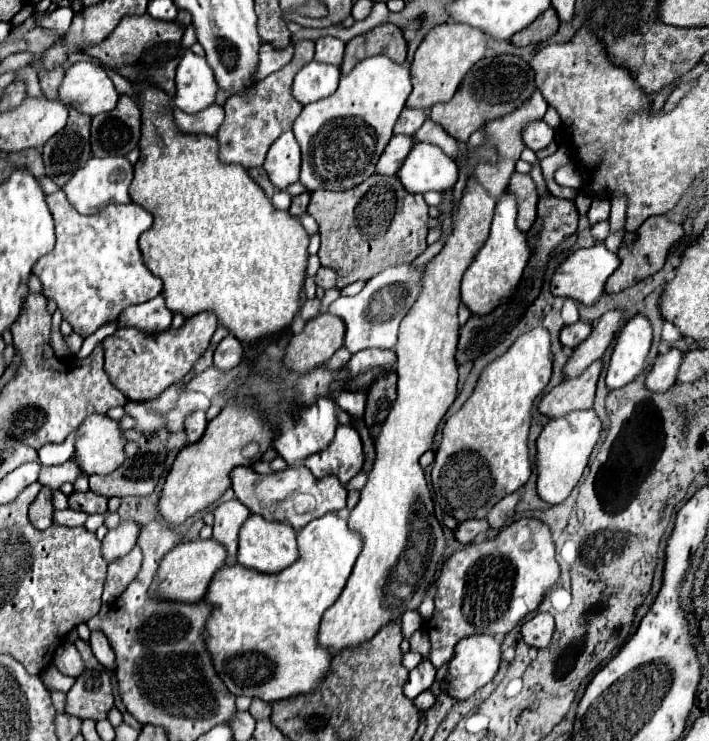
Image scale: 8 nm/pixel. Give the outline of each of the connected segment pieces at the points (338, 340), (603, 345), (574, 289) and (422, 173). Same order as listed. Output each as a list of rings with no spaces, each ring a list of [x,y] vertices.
[[[320,314],[306,322],[300,334],[294,334],[286,346],[284,366],[294,374],[310,372],[344,344],[344,322],[332,314]]]
[[[610,310],[598,320],[596,328],[592,324],[592,334],[568,358],[564,366],[564,378],[580,376],[592,362],[596,362],[604,354],[604,350],[610,346],[616,332],[620,330],[620,320],[622,320],[622,312]]]
[[[596,244],[590,248],[578,248],[556,268],[550,290],[554,296],[572,298],[586,306],[592,306],[604,294],[604,284],[610,278],[610,274],[618,268],[618,264],[620,264],[618,256],[612,254],[604,244]]]
[[[418,142],[402,162],[396,176],[408,192],[444,192],[458,180],[458,166],[436,144]]]

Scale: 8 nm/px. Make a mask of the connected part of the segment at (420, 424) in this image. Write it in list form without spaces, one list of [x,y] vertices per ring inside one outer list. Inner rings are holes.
[[[536,90],[522,108],[482,126],[486,148],[496,148],[498,164],[480,164],[474,168],[474,180],[466,184],[464,194],[452,214],[452,232],[444,248],[424,266],[422,290],[410,312],[404,316],[396,344],[398,400],[390,410],[376,440],[376,460],[362,490],[358,506],[350,512],[348,526],[362,538],[362,552],[356,558],[352,574],[340,598],[330,606],[318,630],[318,644],[338,654],[342,648],[356,648],[370,640],[386,622],[396,620],[406,610],[418,610],[428,588],[440,574],[442,552],[446,548],[442,528],[434,516],[432,496],[418,458],[430,450],[438,422],[456,398],[458,366],[454,362],[458,344],[458,306],[460,282],[472,264],[478,248],[486,242],[498,196],[506,192],[508,180],[526,148],[522,140],[524,124],[542,120],[546,100]]]

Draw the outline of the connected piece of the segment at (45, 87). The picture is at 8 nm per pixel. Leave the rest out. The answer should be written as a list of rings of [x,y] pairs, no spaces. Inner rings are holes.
[[[56,66],[50,72],[46,72],[46,70],[38,72],[40,74],[38,76],[40,78],[40,86],[42,86],[42,92],[44,92],[46,98],[50,98],[50,100],[58,98],[58,86],[60,86],[60,82],[64,78],[64,72],[66,72],[64,66]]]

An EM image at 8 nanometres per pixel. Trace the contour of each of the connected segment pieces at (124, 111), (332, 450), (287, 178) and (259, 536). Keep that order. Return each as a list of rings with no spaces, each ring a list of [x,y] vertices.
[[[120,96],[112,112],[98,114],[90,126],[94,156],[126,156],[140,140],[140,108],[130,96]]]
[[[338,424],[334,440],[314,456],[302,462],[316,478],[336,476],[342,484],[354,478],[364,464],[364,448],[360,434],[352,426]]]
[[[284,132],[268,150],[264,160],[264,170],[270,182],[284,190],[290,184],[298,182],[300,176],[300,146],[294,138],[294,132]]]
[[[250,514],[248,520],[240,528],[240,544],[238,544],[238,562],[246,568],[254,568],[258,572],[274,574],[290,566],[298,558],[296,548],[296,530],[286,522],[268,522],[258,514]]]

